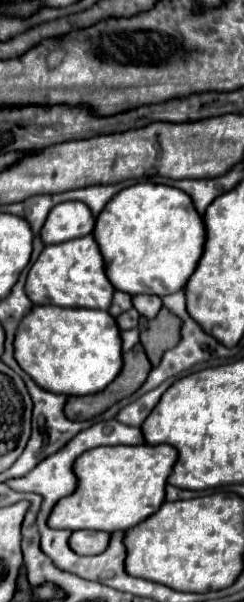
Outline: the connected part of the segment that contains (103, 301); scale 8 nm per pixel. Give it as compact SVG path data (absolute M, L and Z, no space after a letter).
M85 235L79 239L71 239L65 243L45 247L27 275L25 291L35 305L93 307L93 309L107 311L113 301L115 287L105 275L103 257L99 253L95 239L91 235Z

